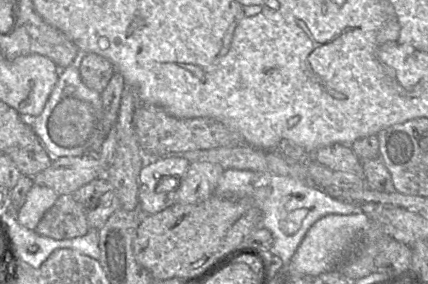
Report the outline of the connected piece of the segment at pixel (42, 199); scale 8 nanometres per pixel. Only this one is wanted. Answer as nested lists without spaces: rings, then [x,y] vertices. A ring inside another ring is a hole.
[[[34,184],[27,195],[24,205],[18,212],[18,222],[27,229],[34,230],[59,196],[47,186]]]

